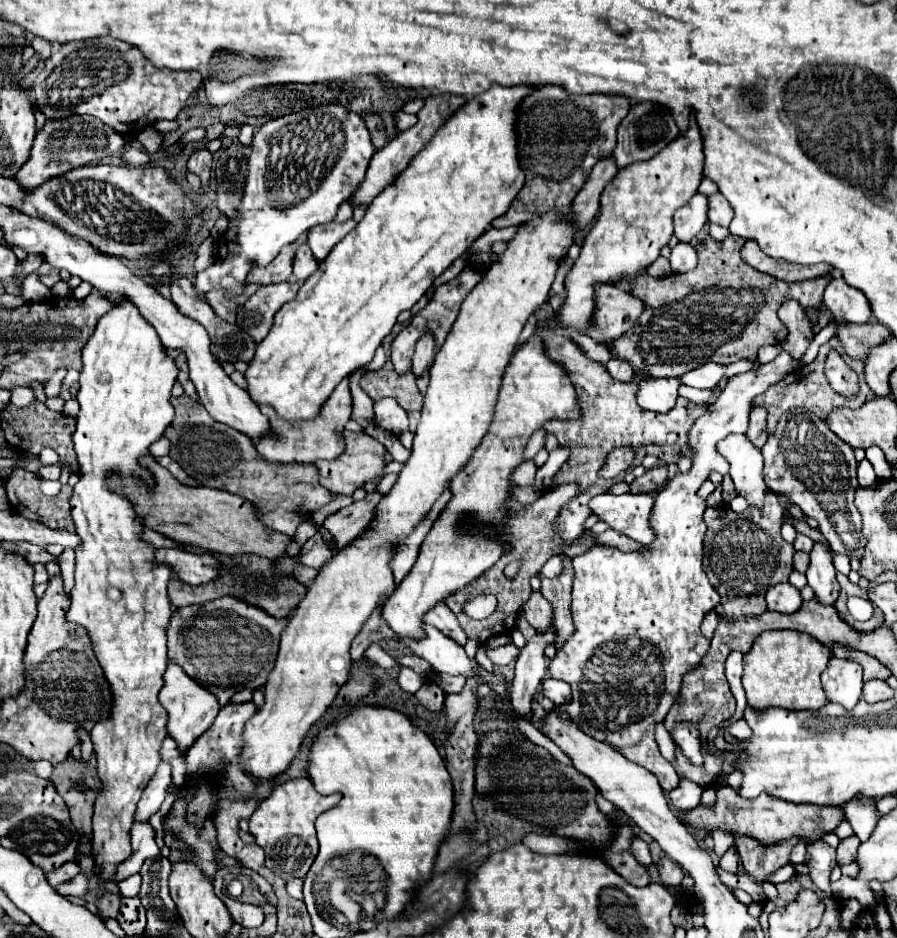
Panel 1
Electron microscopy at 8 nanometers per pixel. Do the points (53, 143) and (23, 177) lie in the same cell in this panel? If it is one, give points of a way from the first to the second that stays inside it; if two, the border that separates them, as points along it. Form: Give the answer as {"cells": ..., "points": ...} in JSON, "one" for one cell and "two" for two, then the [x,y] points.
{"cells":"one","points":[[39,162]]}

